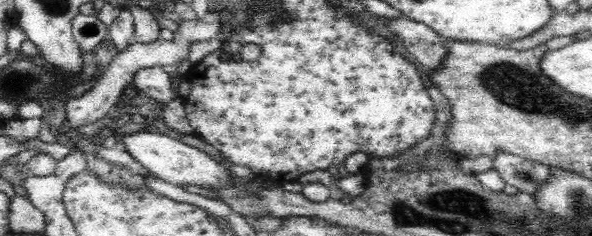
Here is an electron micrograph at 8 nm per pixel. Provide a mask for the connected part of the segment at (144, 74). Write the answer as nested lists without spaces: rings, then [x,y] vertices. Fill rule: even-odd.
[[[152,67],[135,72],[132,82],[137,89],[159,103],[171,102],[175,96],[171,89],[171,70],[168,68]]]

